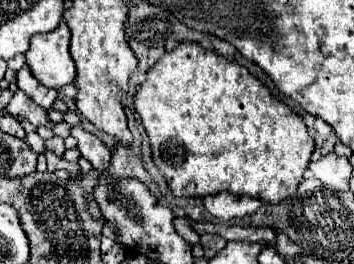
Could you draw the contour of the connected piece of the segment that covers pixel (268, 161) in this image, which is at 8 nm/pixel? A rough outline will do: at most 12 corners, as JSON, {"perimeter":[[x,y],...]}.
{"perimeter":[[180,43],[134,93],[176,197],[292,197],[314,139]]}

